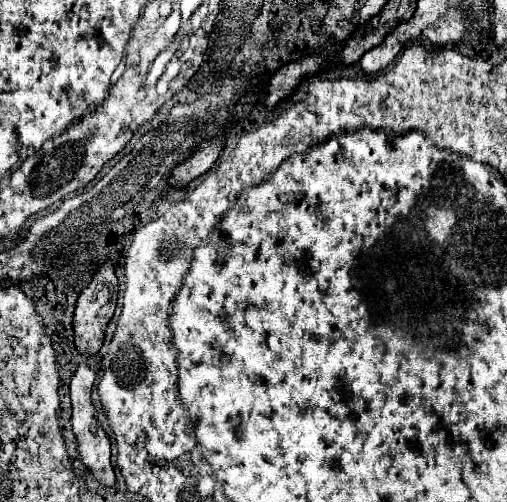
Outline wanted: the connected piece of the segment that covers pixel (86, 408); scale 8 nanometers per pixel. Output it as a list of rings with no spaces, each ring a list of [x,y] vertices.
[[[80,364],[78,370],[76,370],[74,376],[72,376],[72,382],[70,382],[72,432],[74,432],[76,442],[78,442],[78,454],[80,454],[82,464],[94,474],[94,478],[96,478],[100,484],[104,484],[104,486],[114,486],[116,476],[114,476],[114,468],[112,468],[112,462],[110,462],[110,440],[108,440],[104,428],[100,426],[100,422],[94,418],[94,416],[96,416],[96,408],[92,406],[92,398],[90,398],[94,380],[96,380],[96,374],[94,374],[94,370],[88,368],[86,364]]]

